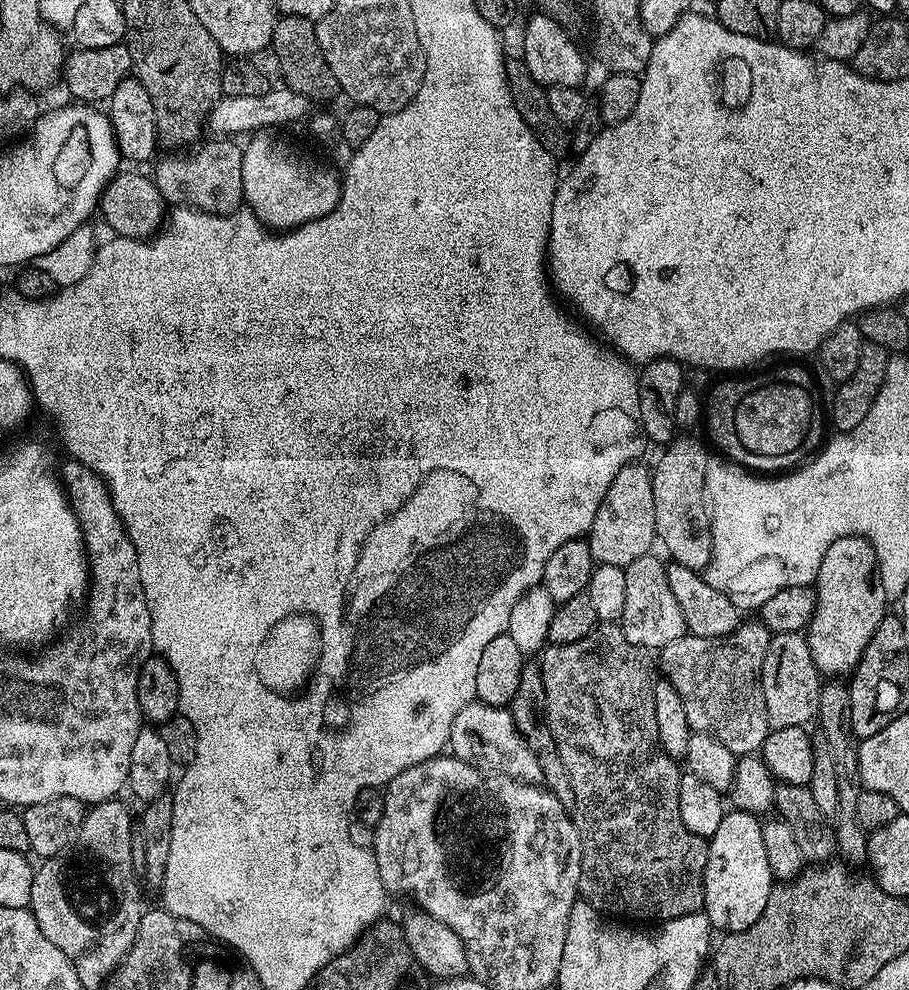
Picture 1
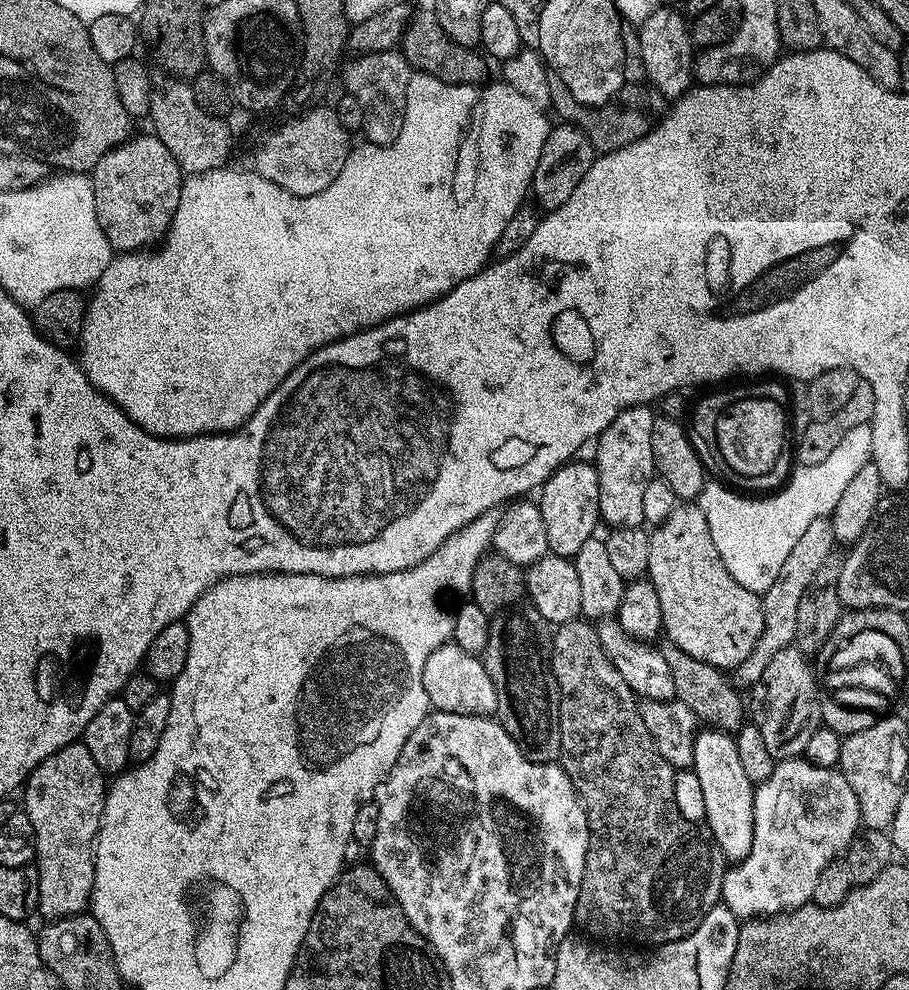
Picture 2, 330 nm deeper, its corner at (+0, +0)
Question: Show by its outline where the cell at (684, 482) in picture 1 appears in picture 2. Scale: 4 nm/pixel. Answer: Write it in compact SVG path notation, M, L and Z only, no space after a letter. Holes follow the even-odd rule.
M681 503L665 521L651 529L646 576L654 590L658 590L658 602L662 602L663 635L668 635L667 639L678 650L721 670L734 670L750 658L764 629L764 605L757 593L734 582L722 558L718 558L714 538L710 538L710 526L706 526L706 514L702 514L699 503Z

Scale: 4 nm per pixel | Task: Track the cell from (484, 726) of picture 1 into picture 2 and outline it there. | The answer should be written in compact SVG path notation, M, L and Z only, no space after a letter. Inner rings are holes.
M455 642L438 646L422 670L422 686L426 686L428 703L435 711L450 714L470 714L471 716L492 716L496 711L498 694L490 674L486 674L480 656L471 656Z

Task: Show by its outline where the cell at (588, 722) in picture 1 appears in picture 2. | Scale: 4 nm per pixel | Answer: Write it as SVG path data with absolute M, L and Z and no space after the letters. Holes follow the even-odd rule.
M577 618L559 625L552 633L552 673L558 682L560 691L560 758L564 772L570 778L576 795L580 797L580 805L584 807L584 813L588 819L588 853L586 854L586 866L582 874L582 886L578 890L578 902L576 903L576 918L574 921L577 929L581 928L583 935L595 938L600 942L616 942L612 940L625 940L628 946L659 946L669 944L675 940L681 940L691 934L710 914L715 904L721 903L720 891L726 871L726 861L722 850L712 839L707 827L690 822L682 818L678 811L678 805L674 803L674 778L676 772L671 764L658 754L650 734L646 730L646 722L642 722L638 697L630 686L626 686L626 678L618 674L614 662L602 650L602 642L598 638L596 628L587 619Z

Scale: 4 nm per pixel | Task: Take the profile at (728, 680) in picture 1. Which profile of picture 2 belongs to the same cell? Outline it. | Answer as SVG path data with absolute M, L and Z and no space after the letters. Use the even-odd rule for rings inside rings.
M825 518L810 522L810 527L798 538L794 550L786 557L786 562L782 562L782 570L770 586L770 590L762 593L762 603L764 605L764 629L746 662L734 669L734 680L737 685L745 684L751 686L757 684L766 670L770 666L770 658L778 654L778 650L793 647L795 641L795 631L798 623L798 602L802 602L802 594L806 594L808 589L817 583L816 575L824 568L824 563L828 560L832 548L837 547L832 529L831 519Z

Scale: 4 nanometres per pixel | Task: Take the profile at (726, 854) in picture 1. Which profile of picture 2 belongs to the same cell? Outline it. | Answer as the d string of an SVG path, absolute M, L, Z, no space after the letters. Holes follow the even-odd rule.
M719 730L697 731L691 771L698 774L698 783L702 785L706 801L704 820L712 839L722 850L725 861L739 862L750 852L754 840L754 785L746 778L746 770L742 770L735 739Z

